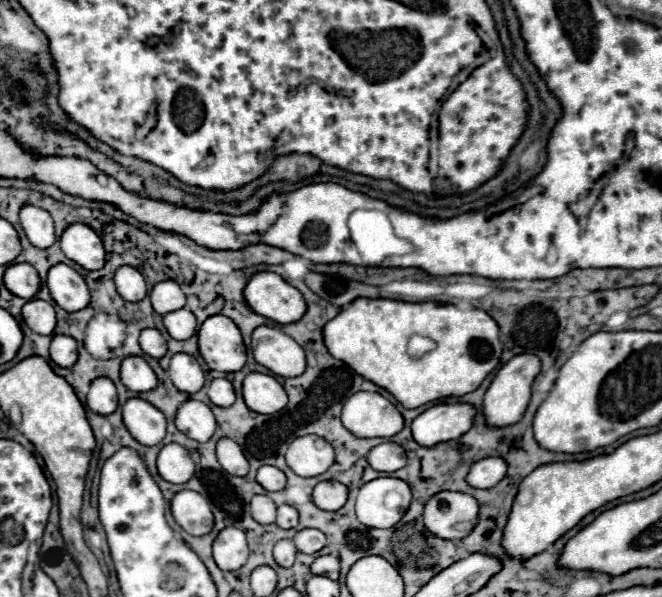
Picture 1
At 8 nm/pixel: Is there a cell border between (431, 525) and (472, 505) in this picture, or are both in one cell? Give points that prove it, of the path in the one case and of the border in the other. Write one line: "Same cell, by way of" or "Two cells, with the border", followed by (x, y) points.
Same cell, by way of (452, 516)

